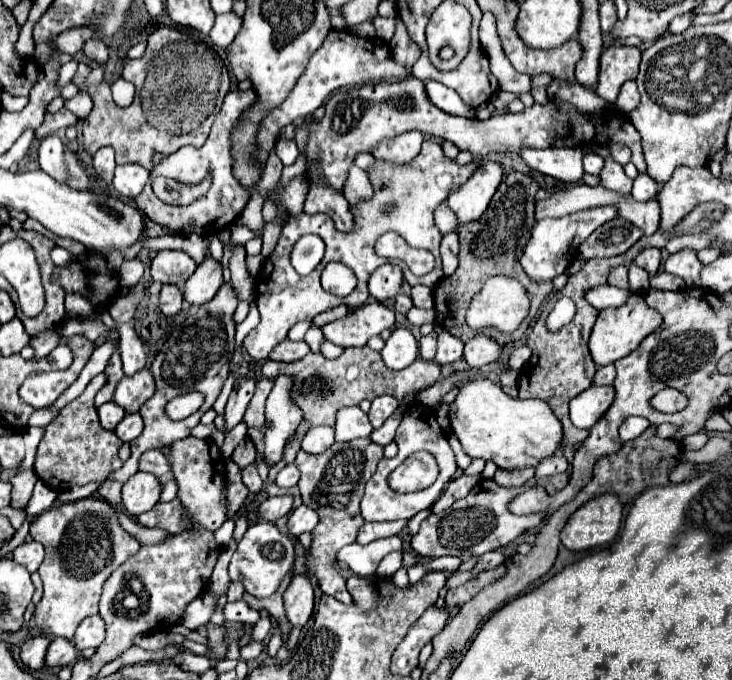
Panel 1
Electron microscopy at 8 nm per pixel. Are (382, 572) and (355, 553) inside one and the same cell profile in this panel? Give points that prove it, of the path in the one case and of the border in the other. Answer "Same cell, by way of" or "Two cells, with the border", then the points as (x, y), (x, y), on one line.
Two cells, with the border (376, 577), (377, 568), (379, 567), (381, 560), (383, 560), (383, 558), (385, 558), (387, 554), (398, 551), (403, 553)

